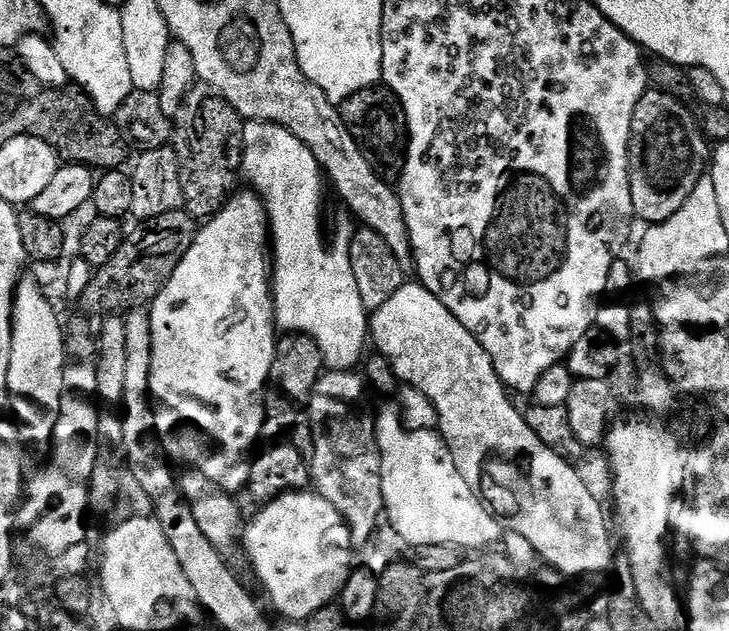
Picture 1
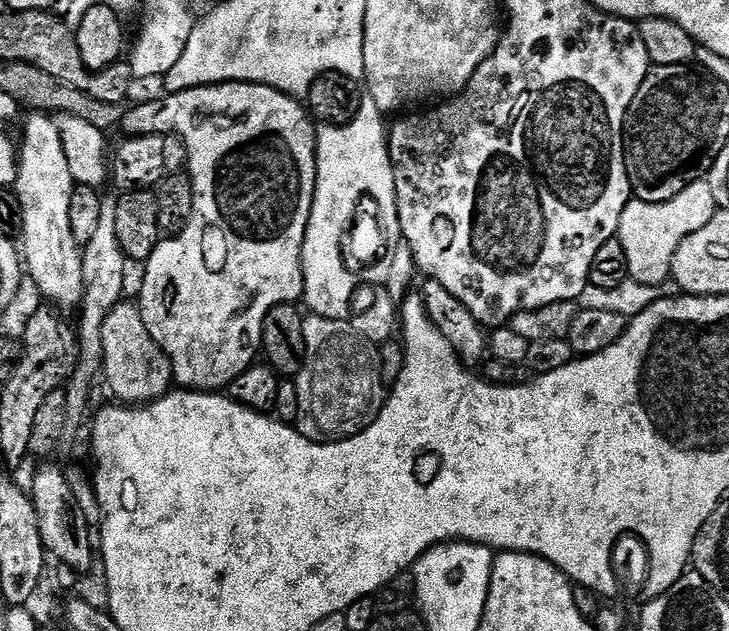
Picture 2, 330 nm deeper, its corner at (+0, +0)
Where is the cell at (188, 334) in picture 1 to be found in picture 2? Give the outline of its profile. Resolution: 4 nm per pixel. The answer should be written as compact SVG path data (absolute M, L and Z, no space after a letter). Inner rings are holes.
M206 84L203 88L187 88L181 92L168 92L157 100L148 100L145 104L129 107L124 113L122 128L128 136L179 136L188 151L187 175L192 177L194 186L194 210L192 220L186 230L178 236L161 239L160 244L150 254L145 263L145 281L138 297L138 307L150 338L168 355L172 367L172 379L181 389L198 392L219 393L242 374L242 370L251 368L257 363L258 353L262 348L262 326L266 314L279 304L290 304L299 301L304 295L304 275L302 274L302 242L310 222L310 210L314 206L316 189L316 129L309 109L297 97L288 96L265 84Z

